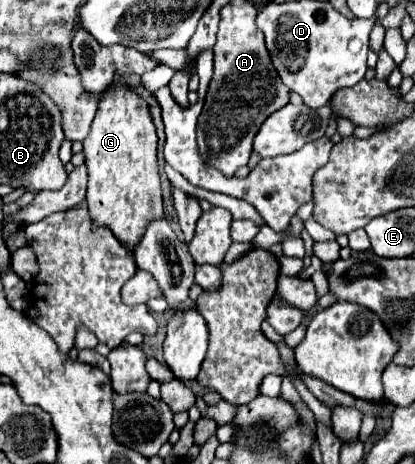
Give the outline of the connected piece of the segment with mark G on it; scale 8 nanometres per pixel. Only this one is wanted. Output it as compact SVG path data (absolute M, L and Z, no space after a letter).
M116 81L116 85L104 93L92 129L84 139L88 167L86 203L92 223L110 229L112 235L132 253L148 225L164 217L156 145L158 137L148 103Z

